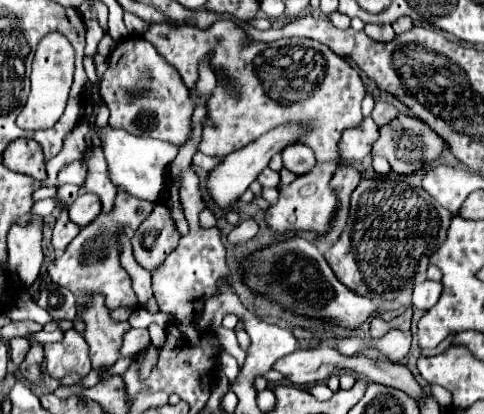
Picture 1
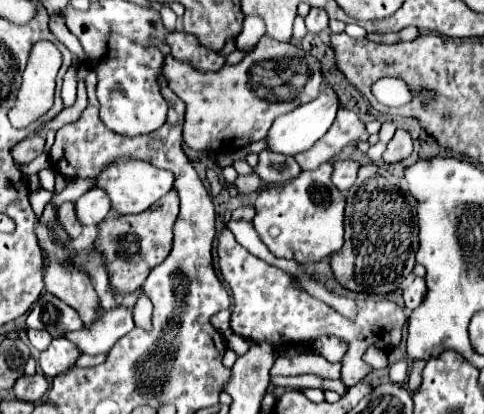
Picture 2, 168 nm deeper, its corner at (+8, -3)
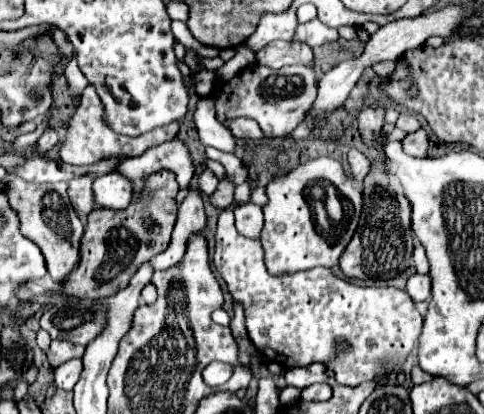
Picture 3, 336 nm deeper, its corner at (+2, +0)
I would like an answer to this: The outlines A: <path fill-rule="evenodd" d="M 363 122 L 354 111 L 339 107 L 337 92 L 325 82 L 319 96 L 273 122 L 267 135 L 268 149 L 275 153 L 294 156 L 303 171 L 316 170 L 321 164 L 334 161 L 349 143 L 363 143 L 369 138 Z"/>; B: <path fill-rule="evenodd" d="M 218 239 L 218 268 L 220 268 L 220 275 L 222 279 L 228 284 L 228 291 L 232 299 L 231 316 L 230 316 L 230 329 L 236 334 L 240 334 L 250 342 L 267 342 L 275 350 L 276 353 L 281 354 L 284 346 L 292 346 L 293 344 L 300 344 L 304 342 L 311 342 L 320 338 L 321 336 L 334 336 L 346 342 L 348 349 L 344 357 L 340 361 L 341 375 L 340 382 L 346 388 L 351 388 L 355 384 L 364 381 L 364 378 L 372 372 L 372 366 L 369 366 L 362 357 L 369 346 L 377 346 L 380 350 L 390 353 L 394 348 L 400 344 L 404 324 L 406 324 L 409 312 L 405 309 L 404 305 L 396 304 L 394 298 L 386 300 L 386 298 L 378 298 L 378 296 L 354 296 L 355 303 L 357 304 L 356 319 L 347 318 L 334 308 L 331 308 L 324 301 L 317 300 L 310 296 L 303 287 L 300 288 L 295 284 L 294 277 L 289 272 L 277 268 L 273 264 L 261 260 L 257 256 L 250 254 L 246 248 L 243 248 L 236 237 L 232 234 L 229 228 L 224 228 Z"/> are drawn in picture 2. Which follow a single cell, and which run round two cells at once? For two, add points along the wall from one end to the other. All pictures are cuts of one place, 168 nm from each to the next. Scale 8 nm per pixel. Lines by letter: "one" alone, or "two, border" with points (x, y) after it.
A: two, border (339, 107), (331, 126), (323, 136), (313, 146), (295, 157)
B: one

